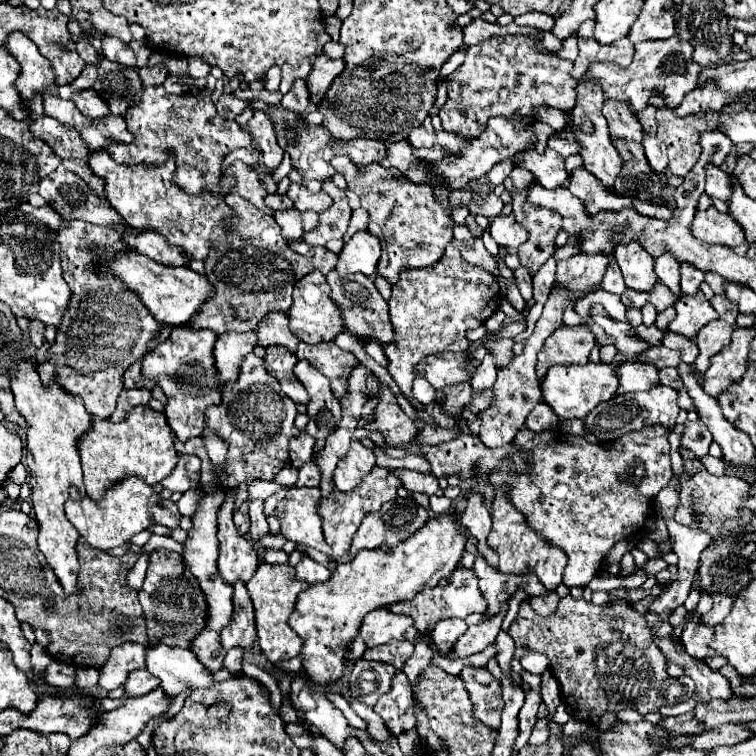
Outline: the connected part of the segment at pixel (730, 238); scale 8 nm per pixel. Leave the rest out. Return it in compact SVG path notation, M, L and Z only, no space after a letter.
M715 207L697 211L691 223L691 231L697 239L727 245L737 255L745 255L747 251L747 241L741 231L741 225L729 213L719 213Z

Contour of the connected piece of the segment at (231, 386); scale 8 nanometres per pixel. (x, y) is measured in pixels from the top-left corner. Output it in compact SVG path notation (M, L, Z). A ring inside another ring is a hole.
M249 353L239 369L239 377L233 383L227 383L223 387L223 403L219 407L209 407L209 411L205 413L205 421L209 429L217 429L219 437L223 441L227 441L229 451L227 451L227 483L221 483L223 489L231 489L237 487L240 483L251 483L255 479L261 481L273 481L273 477L287 465L291 465L289 459L289 441L291 437L297 437L301 431L295 427L295 417L297 417L297 409L295 403L281 391L279 383L275 377L271 377L265 367L263 367L263 359L259 359L255 353Z

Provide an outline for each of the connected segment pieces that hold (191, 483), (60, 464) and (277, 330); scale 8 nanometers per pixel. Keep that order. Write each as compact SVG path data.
M181 455L173 475L161 481L161 485L169 491L185 493L189 489L199 487L199 477L201 477L201 459L195 455Z
M19 363L17 371L11 375L11 391L15 395L15 407L29 423L27 429L27 471L29 485L33 489L31 503L35 511L35 519L39 523L39 551L45 555L47 563L53 567L59 583L65 589L65 595L79 595L81 589L77 585L79 575L79 557L77 557L77 531L65 517L63 505L69 499L69 489L77 487L79 495L85 495L83 485L83 469L77 441L81 435L91 431L91 415L87 413L81 399L65 393L57 383L49 387L41 385L37 371L29 363Z
M275 311L265 319L261 319L261 323L257 325L257 339L261 347L283 345L293 353L297 351L297 345L299 345L299 339L289 331L287 313L281 313L281 311Z

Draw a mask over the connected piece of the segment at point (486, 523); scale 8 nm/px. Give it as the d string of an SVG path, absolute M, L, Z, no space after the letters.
M469 493L465 499L467 499L467 507L461 513L461 523L467 527L467 531L475 539L479 539L477 549L487 559L487 563L491 567L497 567L497 555L487 545L487 535L491 531L491 515L489 515L489 507L485 503L485 497L481 493Z

